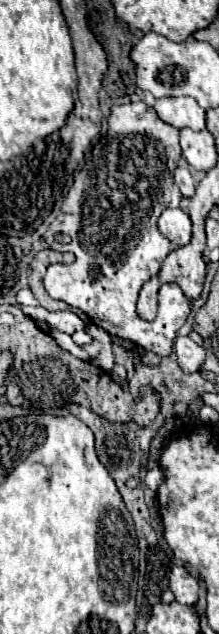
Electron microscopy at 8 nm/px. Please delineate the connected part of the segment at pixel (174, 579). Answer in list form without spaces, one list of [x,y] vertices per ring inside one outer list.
[[[175,565],[169,573],[169,587],[177,599],[177,603],[189,605],[193,607],[197,603],[197,591],[199,591],[199,583],[197,579],[181,565]]]

